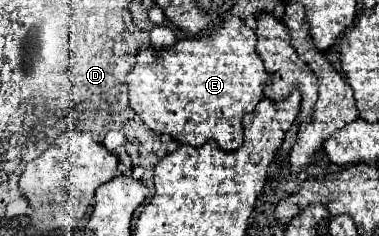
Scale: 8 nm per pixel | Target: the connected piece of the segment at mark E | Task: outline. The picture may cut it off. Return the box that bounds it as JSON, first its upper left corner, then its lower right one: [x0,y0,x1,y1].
[124,17,270,151]

